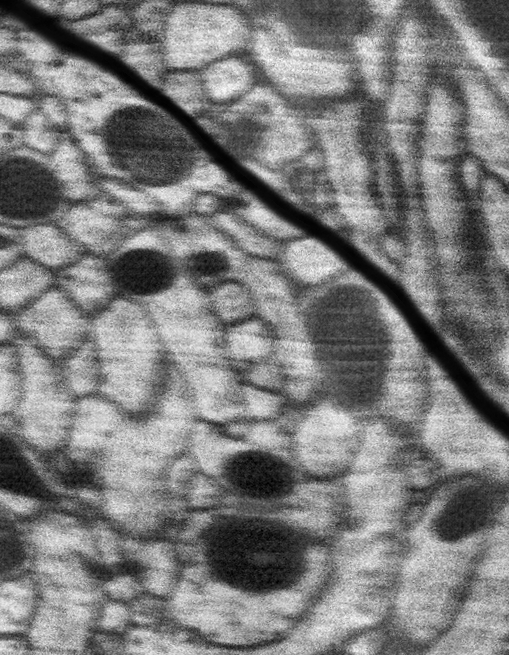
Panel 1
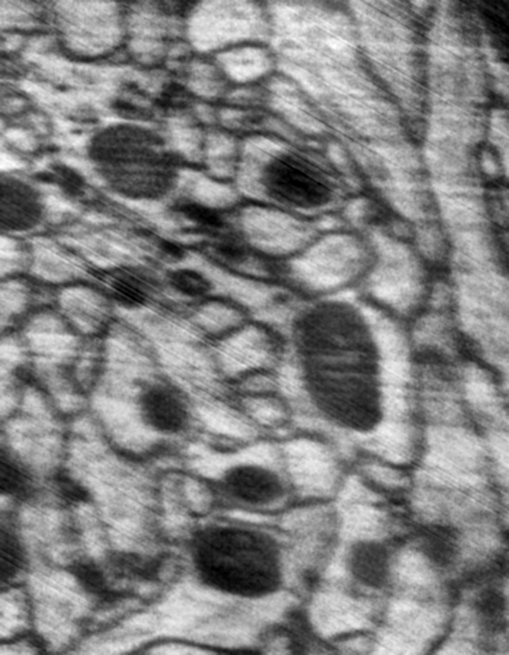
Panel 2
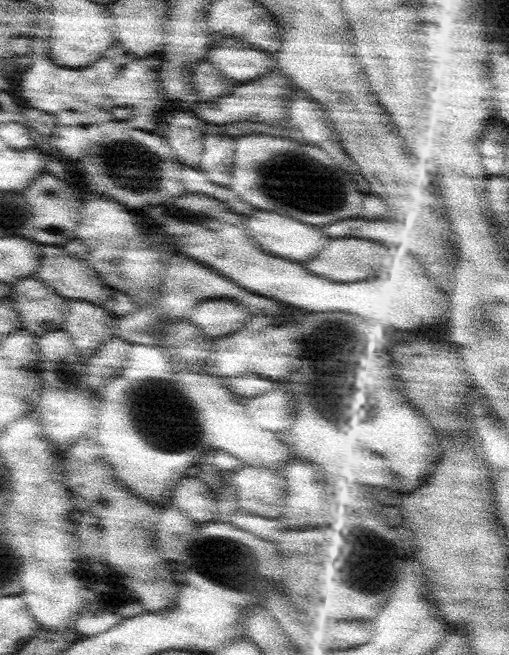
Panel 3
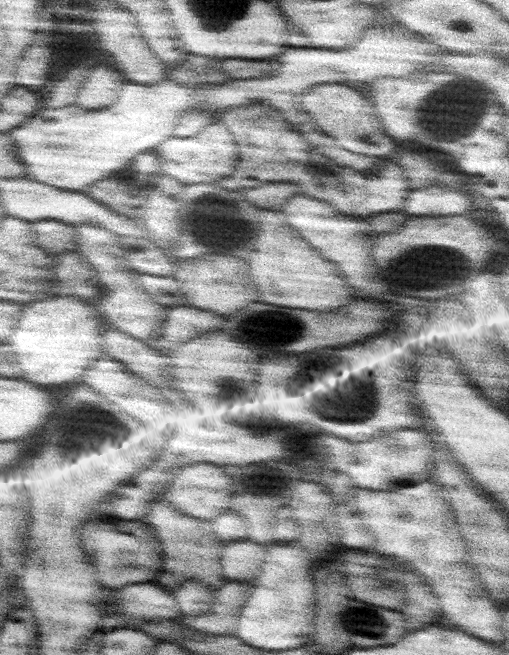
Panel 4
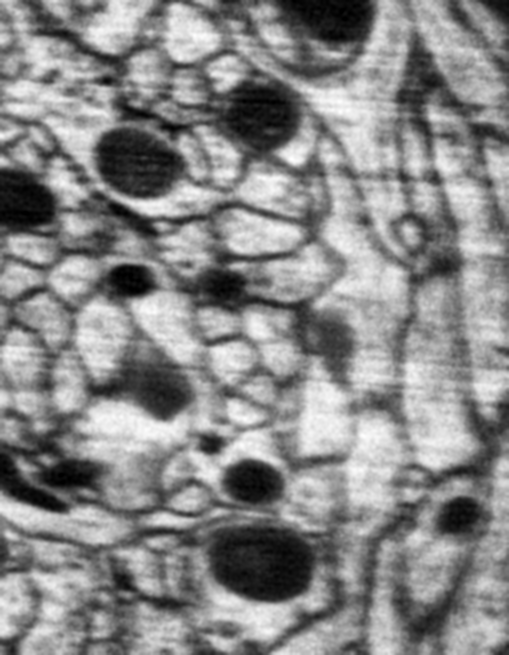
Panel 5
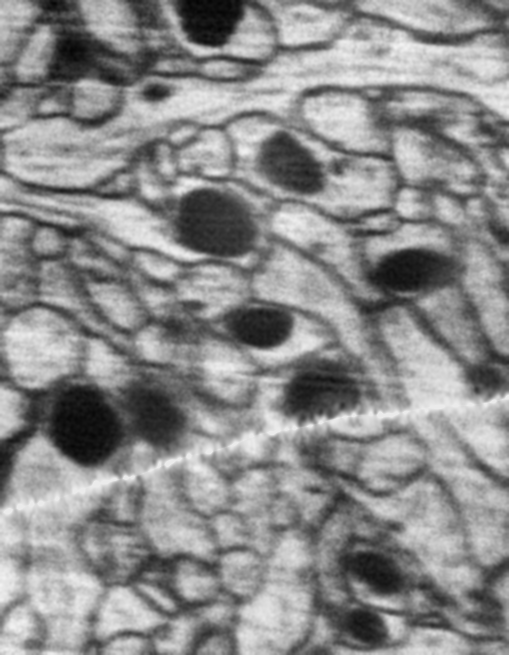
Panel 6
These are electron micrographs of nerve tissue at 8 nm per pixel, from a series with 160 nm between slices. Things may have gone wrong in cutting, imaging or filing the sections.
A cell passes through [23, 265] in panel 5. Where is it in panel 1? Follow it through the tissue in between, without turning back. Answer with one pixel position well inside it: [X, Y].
[15, 289]

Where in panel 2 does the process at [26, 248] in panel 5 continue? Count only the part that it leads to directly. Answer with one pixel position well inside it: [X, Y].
[51, 263]

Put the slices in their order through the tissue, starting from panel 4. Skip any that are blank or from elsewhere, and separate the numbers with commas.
4, 6, 3, 2, 1, 5

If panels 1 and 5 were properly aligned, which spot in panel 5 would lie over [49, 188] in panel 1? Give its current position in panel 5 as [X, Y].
[38, 201]

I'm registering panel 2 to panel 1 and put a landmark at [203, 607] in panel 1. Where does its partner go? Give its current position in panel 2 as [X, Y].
[198, 613]

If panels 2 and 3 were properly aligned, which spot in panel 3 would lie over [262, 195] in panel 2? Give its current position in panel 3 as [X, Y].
[261, 201]

